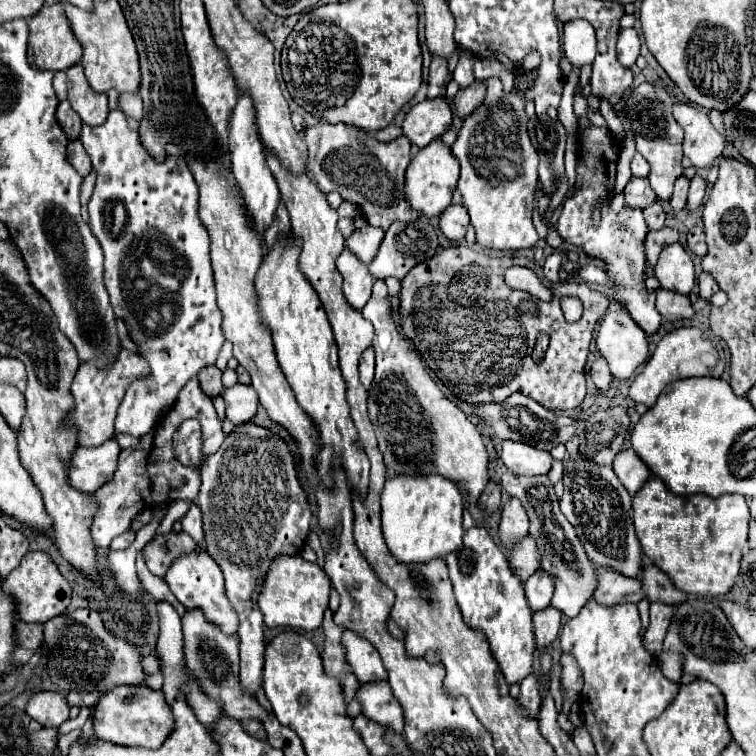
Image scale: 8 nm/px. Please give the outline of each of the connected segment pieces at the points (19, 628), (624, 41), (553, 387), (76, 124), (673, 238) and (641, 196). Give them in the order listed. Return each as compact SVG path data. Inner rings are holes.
M16 621L16 643L26 647L26 649L38 649L42 643L42 625L32 625L32 623L22 623Z
M622 29L620 31L616 53L618 53L618 61L624 67L632 67L636 63L636 57L640 55L640 41L638 41L636 29Z
M446 247L440 249L430 261L414 267L404 279L400 289L400 327L404 337L414 345L414 349L422 355L426 365L436 373L436 377L462 401L470 405L490 403L490 397L508 397L516 391L536 399L542 407L550 411L570 411L580 407L586 395L584 383L584 367L588 357L588 347L592 341L594 327L598 319L606 313L610 299L590 289L580 281L566 281L562 287L550 287L552 301L540 303L540 299L530 297L528 291L510 289L504 283L504 271L512 265L530 267L540 281L546 281L544 271L538 263L526 257L488 257L470 247ZM574 295L584 305L584 315L576 323L568 323L564 319L564 311L560 299ZM538 333L546 333L550 337L550 345L546 351L546 359L542 363L534 363L532 351L538 339Z
M62 101L62 103L58 105L58 123L62 125L64 133L66 133L70 139L78 139L80 137L80 127L82 127L83 122L80 121L78 113L72 111L72 107L70 107L66 101Z
M662 227L660 231L648 233L644 237L644 253L646 253L646 261L650 265L656 265L656 259L660 255L660 251L672 243L678 241L678 231L672 227Z
M630 179L624 189L624 201L626 207L646 209L656 201L656 193L650 189L650 183L646 179Z

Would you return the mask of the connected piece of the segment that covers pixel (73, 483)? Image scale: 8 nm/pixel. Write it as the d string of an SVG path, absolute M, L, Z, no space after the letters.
M110 439L98 447L78 447L76 453L72 453L70 465L68 465L68 483L76 491L92 493L102 483L106 483L112 473L116 471L120 447L116 439Z

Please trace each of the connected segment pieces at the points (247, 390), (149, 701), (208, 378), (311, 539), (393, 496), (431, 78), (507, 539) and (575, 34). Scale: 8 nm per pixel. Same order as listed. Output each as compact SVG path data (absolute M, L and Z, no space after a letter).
M234 385L224 391L224 401L226 401L226 417L234 423L246 423L252 421L256 415L258 407L258 395L250 385Z
M122 685L106 691L98 703L92 707L92 729L98 739L116 745L138 745L148 749L158 749L162 741L170 735L174 719L170 707L164 701L162 691L152 691L144 685Z
M206 367L198 373L198 379L200 379L200 387L204 389L204 393L208 397L216 397L224 391L224 385L222 385L222 371L218 367Z
M310 531L306 539L306 543L316 552L318 566L321 569L324 569L325 553L319 539L319 535L314 531Z
M442 475L392 477L382 491L382 535L400 563L428 563L462 545L462 493Z
M432 59L430 75L428 75L428 99L444 97L448 81L450 81L448 63L444 59Z
M508 499L502 507L502 521L500 521L500 529L498 529L500 545L506 551L510 551L514 547L514 543L518 543L526 535L528 535L526 511L522 509L520 501Z
M574 19L564 25L564 53L574 69L592 65L596 57L596 37L588 21Z

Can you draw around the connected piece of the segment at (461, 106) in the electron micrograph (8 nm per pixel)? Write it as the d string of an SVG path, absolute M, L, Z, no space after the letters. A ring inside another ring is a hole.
M474 81L468 89L462 89L456 93L454 97L454 109L458 117L468 117L474 109L478 109L478 105L482 103L482 97L486 93L484 81Z

